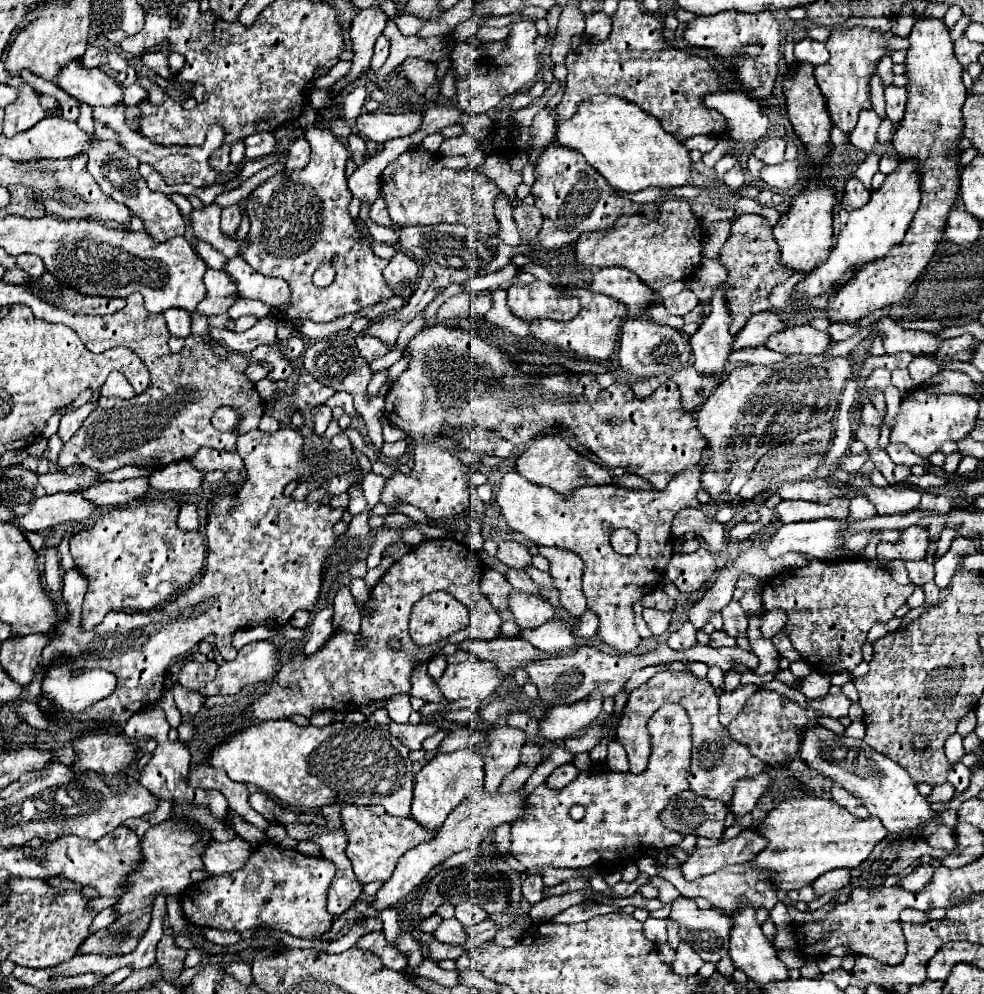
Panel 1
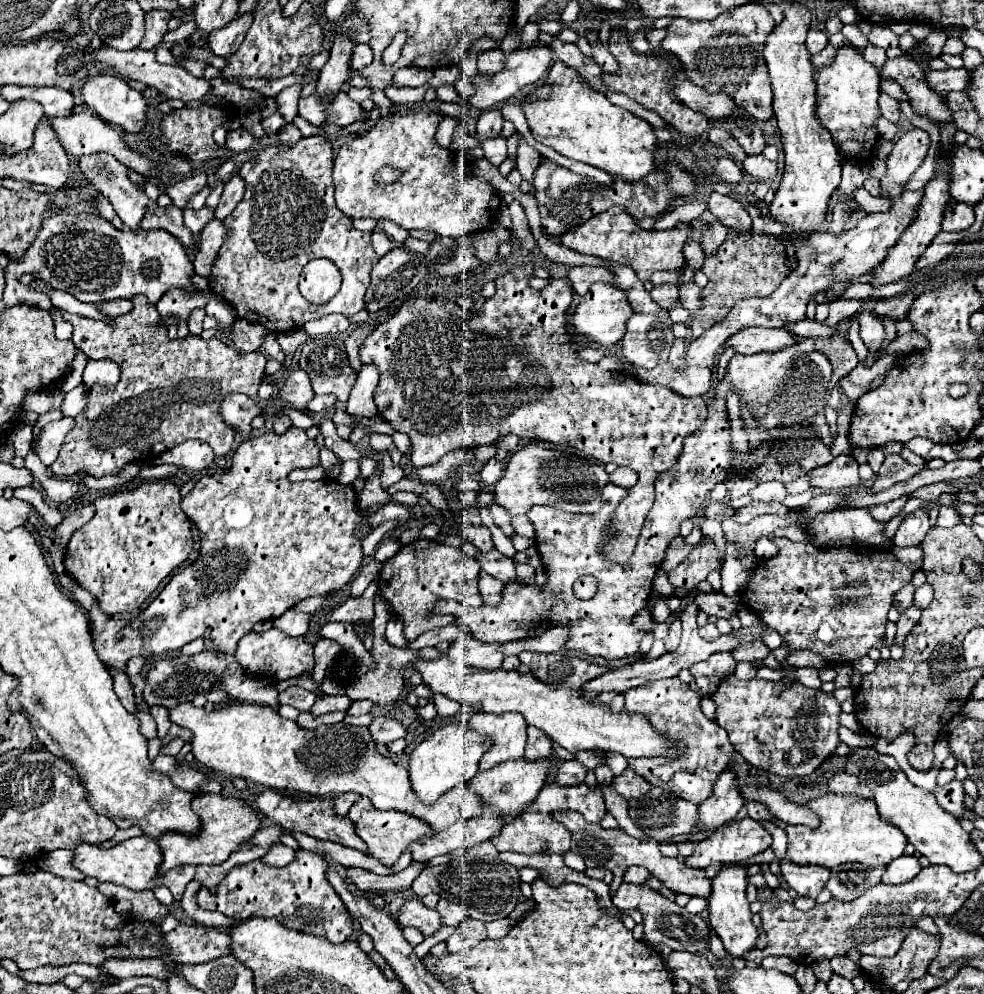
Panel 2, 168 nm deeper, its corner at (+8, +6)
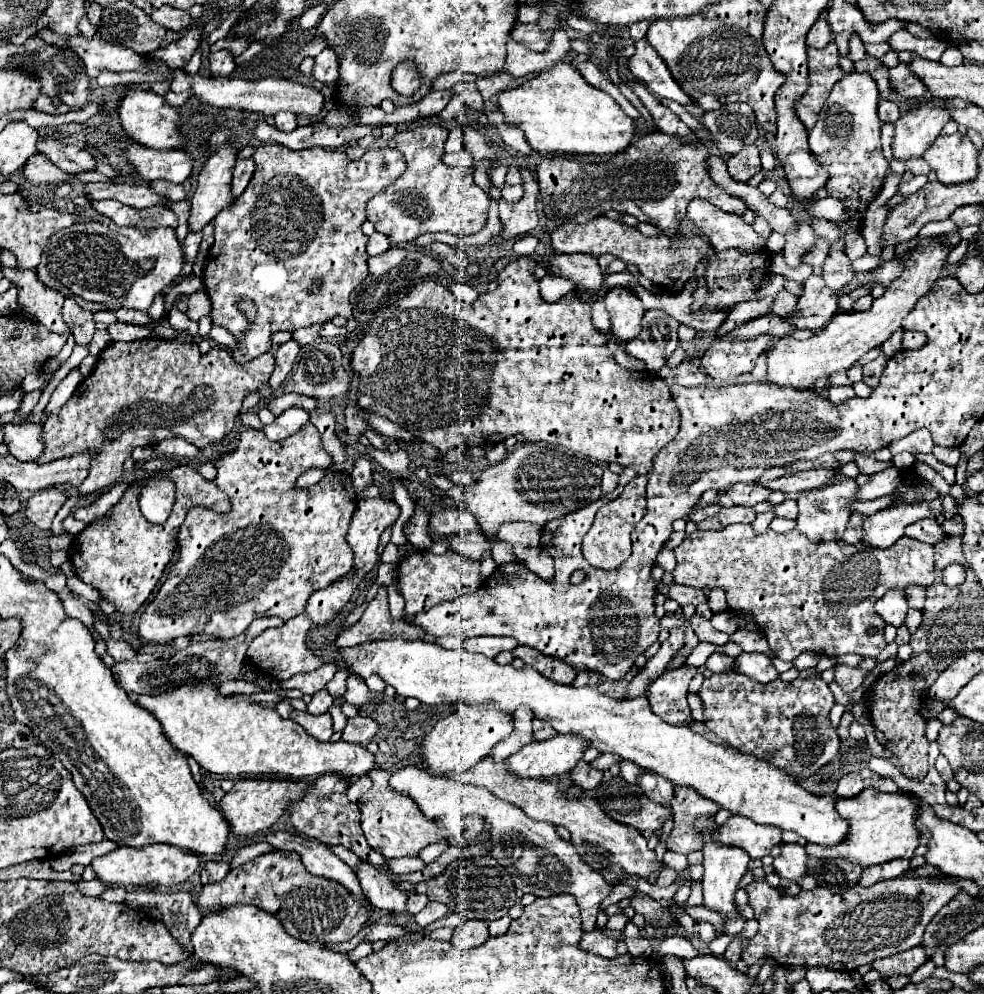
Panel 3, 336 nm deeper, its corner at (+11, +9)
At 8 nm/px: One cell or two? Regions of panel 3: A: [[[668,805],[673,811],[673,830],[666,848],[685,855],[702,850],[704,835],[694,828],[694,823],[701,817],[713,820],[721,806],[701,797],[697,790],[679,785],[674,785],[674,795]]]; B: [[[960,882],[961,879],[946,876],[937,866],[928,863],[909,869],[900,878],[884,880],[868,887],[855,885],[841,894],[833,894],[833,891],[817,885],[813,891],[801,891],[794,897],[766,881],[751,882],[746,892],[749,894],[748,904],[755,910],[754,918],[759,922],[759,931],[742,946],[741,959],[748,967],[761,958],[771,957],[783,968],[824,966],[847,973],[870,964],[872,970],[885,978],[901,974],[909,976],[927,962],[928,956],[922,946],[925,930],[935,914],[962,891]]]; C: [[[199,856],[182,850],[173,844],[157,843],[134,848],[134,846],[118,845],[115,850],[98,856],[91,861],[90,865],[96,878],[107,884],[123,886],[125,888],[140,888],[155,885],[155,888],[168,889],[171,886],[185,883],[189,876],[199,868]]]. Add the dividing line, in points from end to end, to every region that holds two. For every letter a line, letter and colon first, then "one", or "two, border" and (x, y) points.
A: one
B: two, border (921, 945), (914, 945), (903, 952), (873, 959), (869, 963)
C: one

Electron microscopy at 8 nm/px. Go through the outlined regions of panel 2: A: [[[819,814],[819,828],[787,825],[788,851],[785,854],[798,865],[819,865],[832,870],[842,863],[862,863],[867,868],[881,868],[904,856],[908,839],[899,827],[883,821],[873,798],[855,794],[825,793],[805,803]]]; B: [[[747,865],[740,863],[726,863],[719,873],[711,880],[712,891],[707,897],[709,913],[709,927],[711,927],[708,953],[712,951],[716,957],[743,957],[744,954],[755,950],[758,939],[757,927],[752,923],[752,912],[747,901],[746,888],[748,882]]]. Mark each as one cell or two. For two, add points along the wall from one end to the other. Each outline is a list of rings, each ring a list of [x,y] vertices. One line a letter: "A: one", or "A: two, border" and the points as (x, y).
A: one
B: two, border (711, 930), (721, 940), (728, 956)

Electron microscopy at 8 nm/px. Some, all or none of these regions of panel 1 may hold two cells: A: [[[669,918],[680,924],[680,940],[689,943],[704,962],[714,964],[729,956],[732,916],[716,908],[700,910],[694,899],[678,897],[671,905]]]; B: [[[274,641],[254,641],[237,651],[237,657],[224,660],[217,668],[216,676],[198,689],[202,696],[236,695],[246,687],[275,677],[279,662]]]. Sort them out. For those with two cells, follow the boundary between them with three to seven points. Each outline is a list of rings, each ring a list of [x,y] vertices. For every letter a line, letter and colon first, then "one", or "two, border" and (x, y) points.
A: one
B: one

